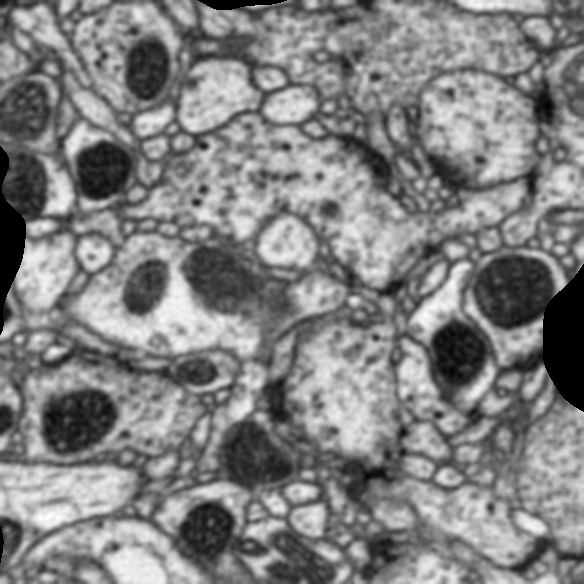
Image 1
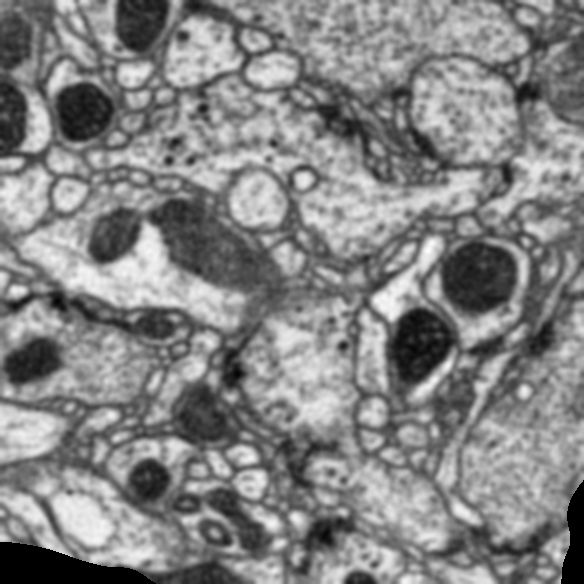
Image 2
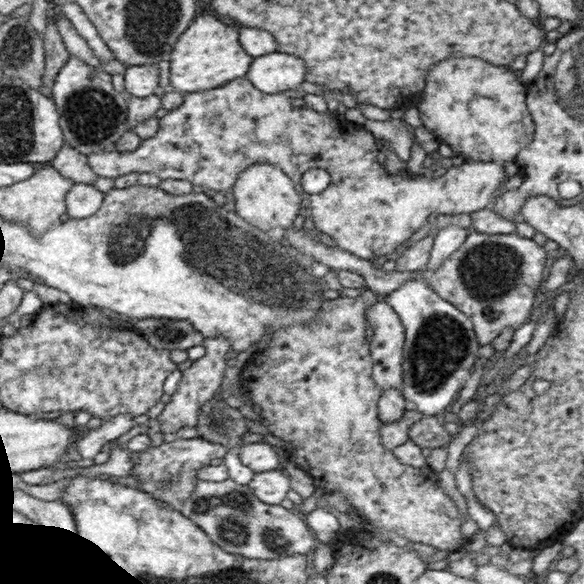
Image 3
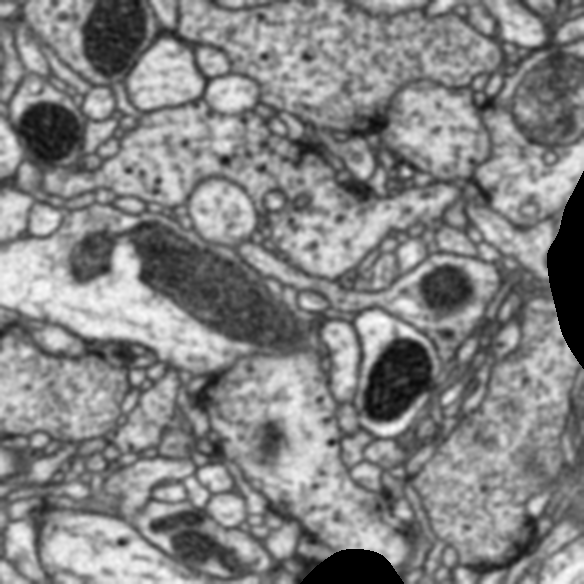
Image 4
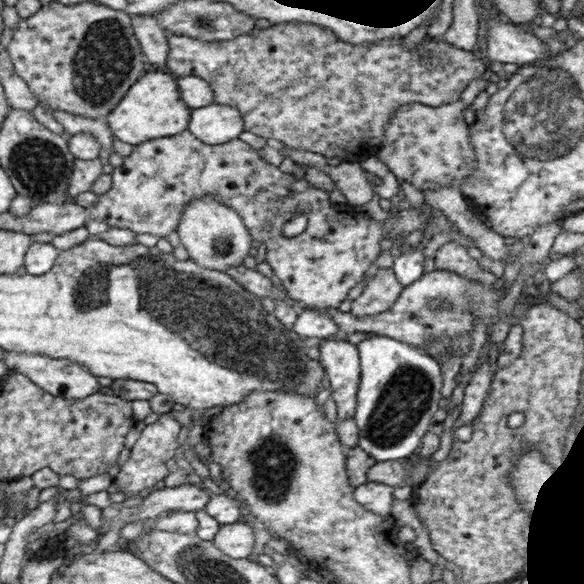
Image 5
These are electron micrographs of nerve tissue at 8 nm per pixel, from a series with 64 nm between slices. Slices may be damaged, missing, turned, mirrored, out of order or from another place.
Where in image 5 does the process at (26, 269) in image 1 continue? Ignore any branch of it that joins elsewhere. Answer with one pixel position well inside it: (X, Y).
(2, 252)

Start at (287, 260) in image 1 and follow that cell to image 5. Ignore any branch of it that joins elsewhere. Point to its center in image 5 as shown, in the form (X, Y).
(215, 237)

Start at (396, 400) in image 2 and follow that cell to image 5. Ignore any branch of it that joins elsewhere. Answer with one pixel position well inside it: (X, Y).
(341, 358)

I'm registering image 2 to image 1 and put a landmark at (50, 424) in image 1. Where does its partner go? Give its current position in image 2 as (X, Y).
(3, 361)

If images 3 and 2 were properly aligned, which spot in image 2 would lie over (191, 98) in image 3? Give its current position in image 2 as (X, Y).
(182, 93)

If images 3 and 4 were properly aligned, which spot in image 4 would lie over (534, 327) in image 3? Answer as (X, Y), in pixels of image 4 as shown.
(492, 349)

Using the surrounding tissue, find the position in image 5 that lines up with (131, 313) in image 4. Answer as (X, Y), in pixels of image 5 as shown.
(130, 348)

